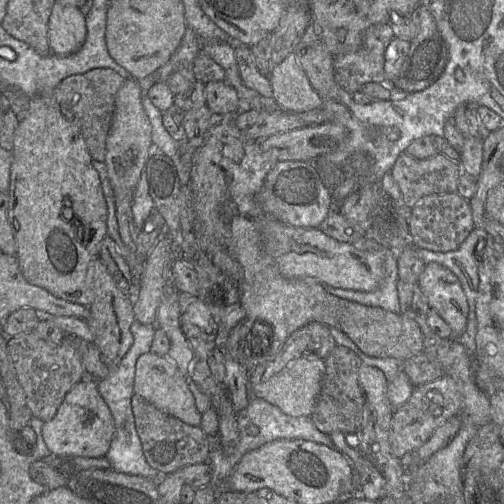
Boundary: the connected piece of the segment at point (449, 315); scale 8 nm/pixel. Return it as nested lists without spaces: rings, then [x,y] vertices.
[[[430,262],[425,264],[417,284],[427,300],[429,309],[435,310],[450,326],[454,338],[460,336],[466,329],[469,305],[458,278],[446,267]]]

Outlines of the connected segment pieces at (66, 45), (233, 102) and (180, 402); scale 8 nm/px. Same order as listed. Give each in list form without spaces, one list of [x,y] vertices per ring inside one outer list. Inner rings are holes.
[[[56,1],[48,21],[48,42],[52,54],[64,56],[77,52],[85,42],[86,35],[83,12]]]
[[[225,81],[205,83],[205,96],[208,107],[218,114],[237,114],[243,103],[234,87]]]
[[[150,351],[137,359],[134,394],[141,396],[162,412],[189,425],[200,427],[202,414],[196,407],[194,395],[189,387],[189,378],[181,374],[176,364],[167,356],[158,356]]]

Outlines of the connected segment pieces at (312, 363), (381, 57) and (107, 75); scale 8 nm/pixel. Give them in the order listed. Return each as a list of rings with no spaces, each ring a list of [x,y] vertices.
[[[304,354],[290,361],[267,381],[254,386],[254,395],[278,407],[289,416],[311,416],[321,392],[324,374],[325,361],[314,354]]]
[[[389,22],[374,24],[357,51],[335,56],[334,78],[339,87],[352,94],[369,82],[387,84],[385,51],[394,37]]]
[[[95,68],[65,78],[53,92],[63,115],[80,128],[93,160],[100,162],[105,159],[106,140],[115,110],[116,96],[126,80],[113,69]]]

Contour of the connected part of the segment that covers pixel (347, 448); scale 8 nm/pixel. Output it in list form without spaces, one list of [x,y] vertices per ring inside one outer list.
[[[333,432],[329,436],[334,448],[349,461],[354,473],[355,487],[360,489],[362,497],[373,501],[384,497],[385,479],[375,465],[364,457],[357,448],[347,443],[346,434]]]

